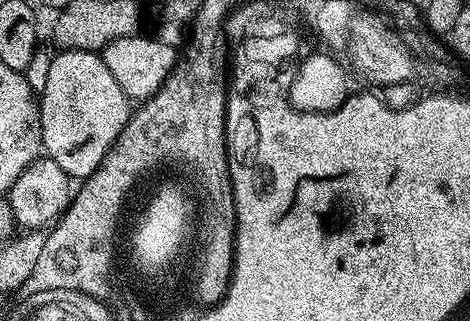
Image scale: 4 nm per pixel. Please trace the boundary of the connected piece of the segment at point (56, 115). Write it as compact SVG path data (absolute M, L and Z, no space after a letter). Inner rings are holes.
M60 50L57 53L57 58L53 60L48 66L48 71L44 74L44 91L39 91L38 101L40 104L40 140L42 143L42 150L47 157L54 160L54 164L58 164L58 168L62 168L62 172L66 172L69 179L83 180L96 171L98 164L102 164L102 156L106 156L108 151L114 143L116 137L122 132L122 128L128 123L130 117L130 99L122 92L122 88L118 88L118 80L114 80L114 75L111 74L110 68L106 68L103 57L99 53L91 50Z

